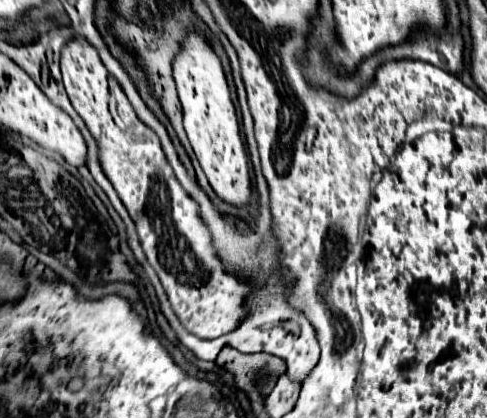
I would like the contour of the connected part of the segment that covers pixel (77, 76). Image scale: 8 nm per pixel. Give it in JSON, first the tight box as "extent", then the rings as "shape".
{"extent":[60,37,244,339],"shape":[[[78,37],[62,49],[60,69],[72,107],[84,119],[86,127],[98,143],[102,171],[128,209],[146,259],[160,277],[164,291],[168,293],[172,311],[176,313],[180,323],[192,335],[202,339],[216,339],[238,327],[244,309],[234,301],[234,277],[224,271],[222,263],[212,251],[210,241],[206,251],[200,249],[200,239],[210,239],[208,229],[198,217],[196,203],[176,181],[154,131],[134,115],[134,109],[122,89],[116,91],[116,101],[118,115],[124,121],[126,129],[120,129],[114,123],[106,103],[108,71],[86,39]]]}

